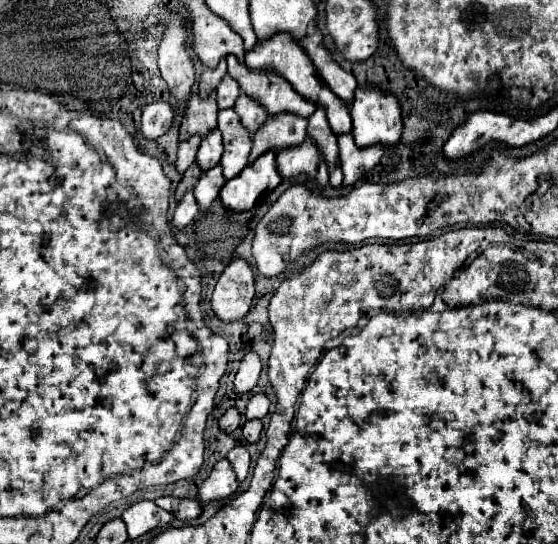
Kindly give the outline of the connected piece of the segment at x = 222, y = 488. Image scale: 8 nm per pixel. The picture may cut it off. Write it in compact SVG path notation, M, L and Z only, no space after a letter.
M220 459L214 465L208 479L200 485L198 501L208 503L208 501L218 501L218 499L228 499L236 493L236 489L238 489L238 481L228 459Z

